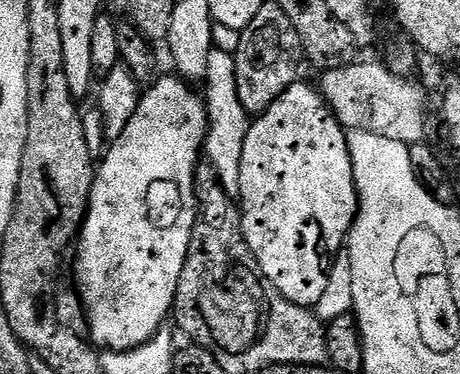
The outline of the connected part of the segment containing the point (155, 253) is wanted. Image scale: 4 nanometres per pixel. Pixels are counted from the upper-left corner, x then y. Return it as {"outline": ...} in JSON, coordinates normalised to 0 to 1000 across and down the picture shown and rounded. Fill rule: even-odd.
{"outline":[[[350,201],[307,254],[304,281],[278,340],[263,366],[241,377],[243,398],[220,439],[215,430],[191,578],[161,674],[161,759],[183,826],[187,888],[217,936],[278,941],[315,920],[359,874],[357,853],[363,845],[367,853],[376,832],[387,754],[430,596],[426,455],[452,369],[452,283],[446,259],[437,249],[433,257],[409,214],[372,201]]]}

